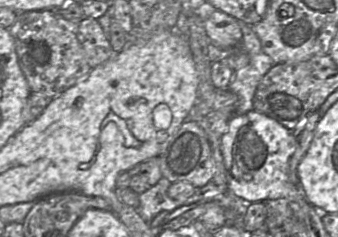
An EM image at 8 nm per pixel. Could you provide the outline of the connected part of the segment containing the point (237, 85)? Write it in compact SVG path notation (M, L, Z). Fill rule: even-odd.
M239 23L243 34L241 47L249 55L249 63L235 72L228 86L228 89L238 96L238 106L234 115L245 114L254 109L256 90L266 73L275 65L273 59L264 52L252 26Z

